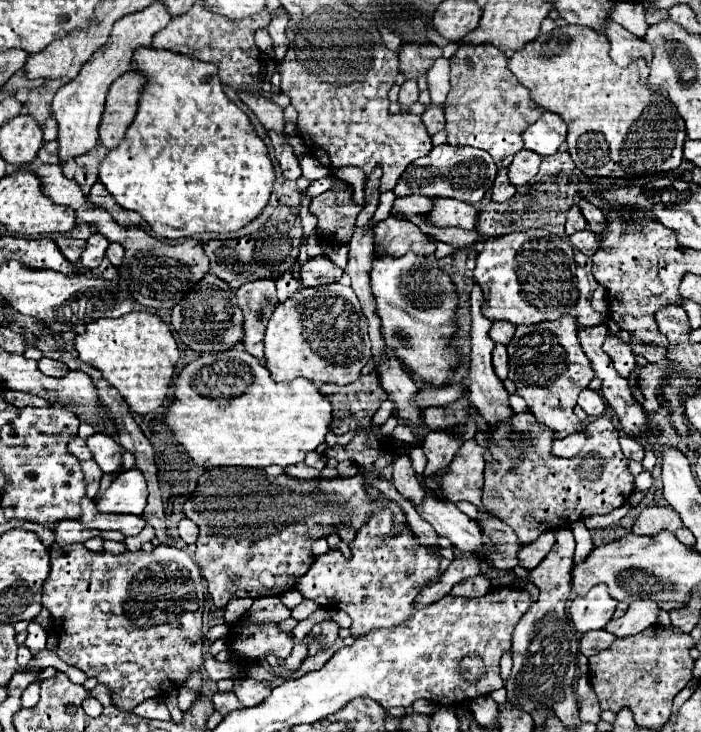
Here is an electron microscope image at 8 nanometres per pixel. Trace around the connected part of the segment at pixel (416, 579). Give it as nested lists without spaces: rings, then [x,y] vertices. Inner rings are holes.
[[[380,510],[370,516],[352,544],[352,558],[346,560],[342,552],[328,552],[318,556],[312,568],[298,580],[296,590],[328,610],[344,610],[352,618],[352,636],[358,638],[378,628],[394,628],[414,614],[414,596],[428,580],[438,578],[440,552],[432,554],[420,546],[410,528],[392,534],[396,528],[390,512]],[[412,570],[412,576],[408,576]]]

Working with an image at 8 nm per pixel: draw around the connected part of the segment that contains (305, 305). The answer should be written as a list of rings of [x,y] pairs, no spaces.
[[[324,284],[322,288],[304,288],[292,294],[284,304],[278,304],[268,328],[266,328],[266,368],[270,370],[276,382],[286,382],[294,378],[306,378],[314,384],[350,384],[360,376],[362,366],[372,358],[370,338],[368,338],[368,320],[360,308],[360,302],[350,286],[344,284]]]

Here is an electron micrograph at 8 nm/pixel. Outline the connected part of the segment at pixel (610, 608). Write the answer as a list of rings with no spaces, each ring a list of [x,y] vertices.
[[[606,584],[594,586],[588,594],[576,596],[570,606],[570,618],[578,632],[600,630],[614,616],[616,600],[610,598]]]

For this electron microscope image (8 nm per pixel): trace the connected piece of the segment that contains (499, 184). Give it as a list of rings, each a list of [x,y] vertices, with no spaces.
[[[502,168],[502,170],[498,172],[498,178],[496,178],[494,186],[492,186],[492,200],[494,200],[494,202],[506,202],[506,200],[512,198],[514,194],[516,194],[516,188],[508,182],[508,178],[506,178],[506,168]]]

